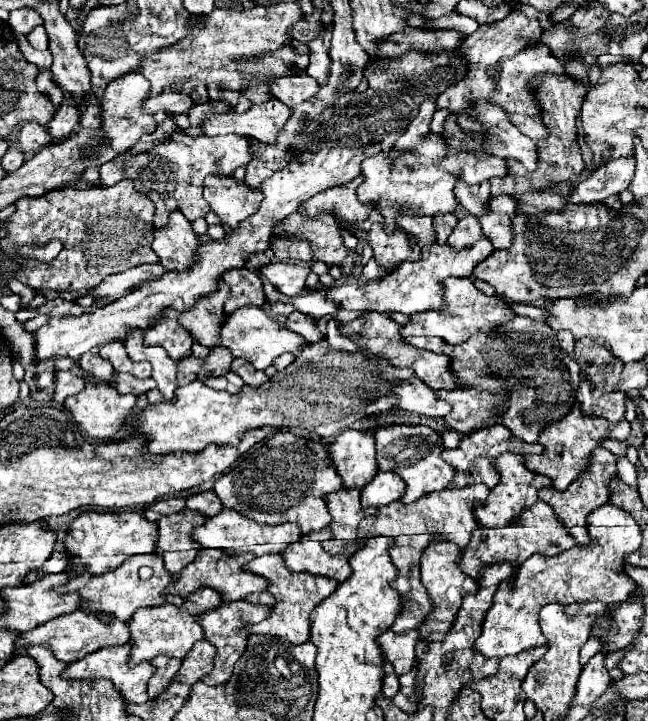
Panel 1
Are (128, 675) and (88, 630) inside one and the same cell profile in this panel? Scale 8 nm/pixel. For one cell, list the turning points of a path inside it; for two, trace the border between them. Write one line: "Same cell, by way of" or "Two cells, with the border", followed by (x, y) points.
Two cells, with the border (67, 664), (88, 657), (89, 654), (97, 652), (101, 648), (129, 643)

